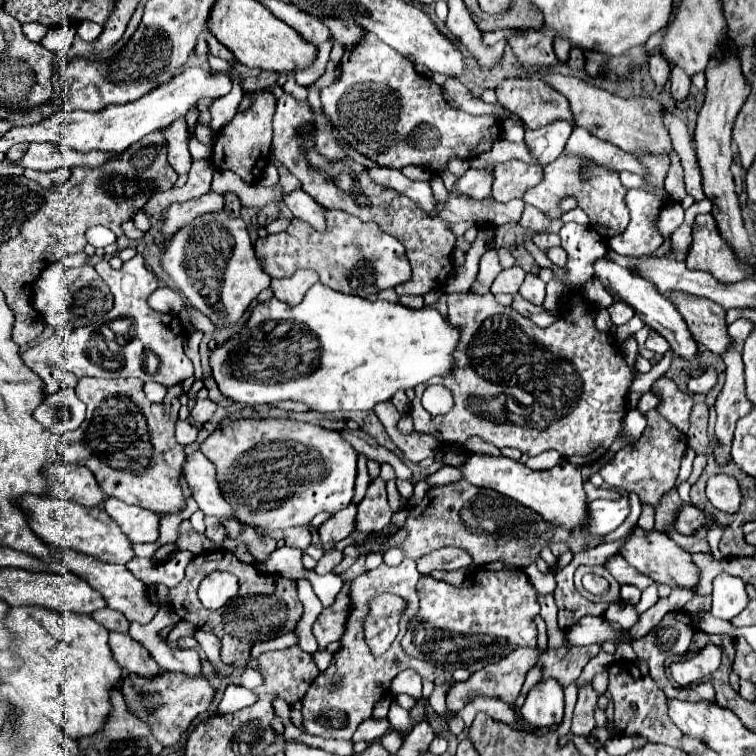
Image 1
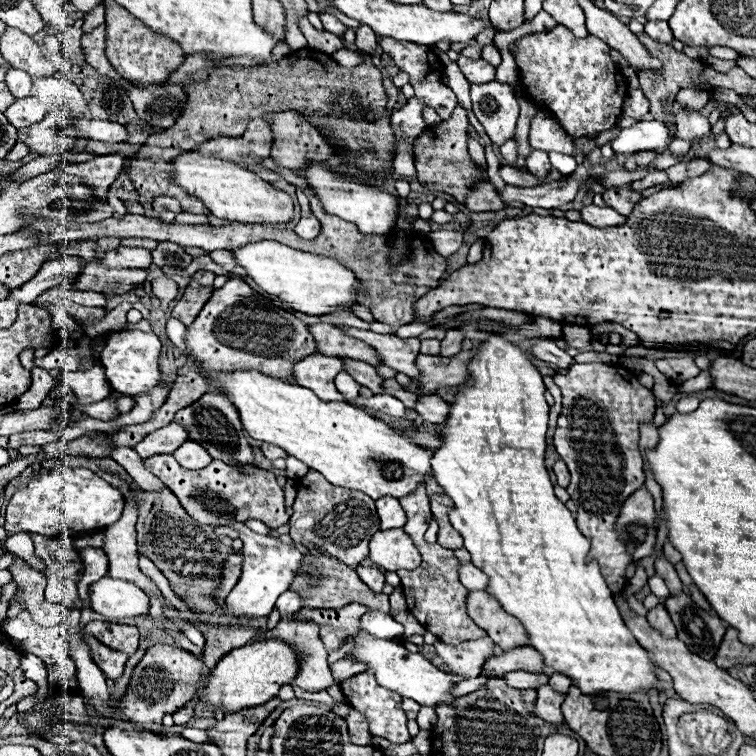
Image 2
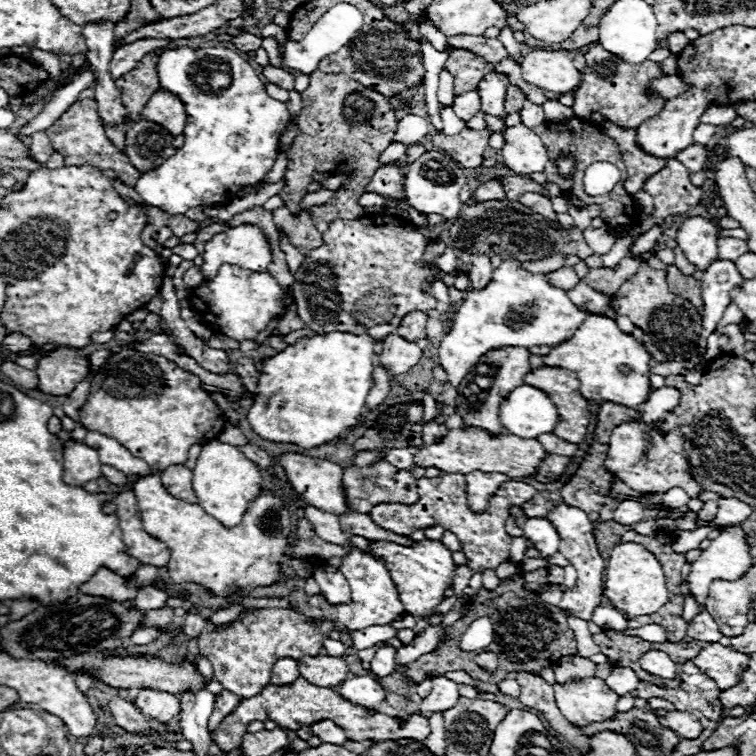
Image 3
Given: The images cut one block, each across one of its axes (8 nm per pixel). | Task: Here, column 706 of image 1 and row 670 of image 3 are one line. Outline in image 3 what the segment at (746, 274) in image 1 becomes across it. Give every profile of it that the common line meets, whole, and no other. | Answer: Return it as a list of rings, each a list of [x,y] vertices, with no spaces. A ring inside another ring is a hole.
[[[286,608],[248,610],[232,620],[226,630],[218,630],[216,624],[192,612],[186,612],[182,620],[182,630],[188,638],[198,639],[199,653],[210,660],[218,682],[242,698],[250,698],[270,684],[272,666],[280,658],[300,660],[302,656],[318,656],[318,650],[330,638],[330,630],[334,628],[336,626],[330,620],[308,618]]]

